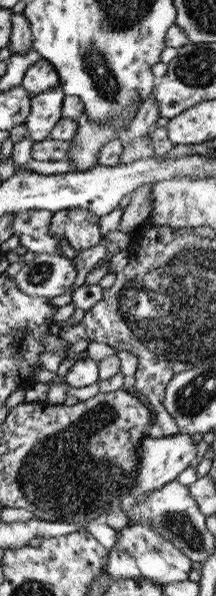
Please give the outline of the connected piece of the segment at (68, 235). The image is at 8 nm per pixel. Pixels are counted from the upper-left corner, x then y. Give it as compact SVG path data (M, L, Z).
M67 209L52 212L48 233L64 238L74 251L96 246L101 240L99 217L85 209Z

